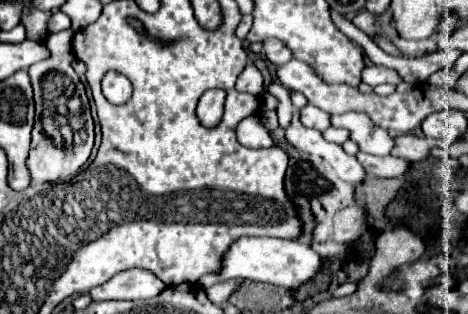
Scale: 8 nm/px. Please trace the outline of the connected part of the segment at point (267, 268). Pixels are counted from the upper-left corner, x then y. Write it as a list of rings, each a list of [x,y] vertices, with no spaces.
[[[240,237],[224,253],[222,271],[204,275],[200,279],[200,285],[208,289],[228,279],[250,279],[250,281],[272,283],[272,285],[286,287],[286,289],[296,289],[304,281],[312,279],[318,269],[320,269],[320,255],[312,251],[308,245],[302,245],[290,239],[274,239],[274,237]]]

